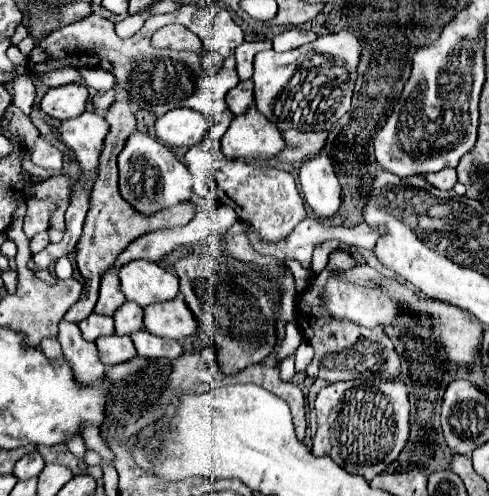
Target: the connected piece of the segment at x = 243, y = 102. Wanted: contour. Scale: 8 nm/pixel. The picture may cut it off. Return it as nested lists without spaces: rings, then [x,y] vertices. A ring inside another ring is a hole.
[[[243,80],[239,82],[229,94],[227,94],[227,104],[229,110],[235,116],[241,116],[249,110],[249,106],[253,106],[253,80]]]

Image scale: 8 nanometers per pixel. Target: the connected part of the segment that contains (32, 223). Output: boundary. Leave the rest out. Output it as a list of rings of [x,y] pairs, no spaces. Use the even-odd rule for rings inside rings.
[[[29,198],[27,202],[27,216],[25,216],[25,224],[23,224],[23,232],[25,236],[31,240],[37,232],[45,232],[49,228],[49,218],[55,212],[57,204],[51,200],[43,200],[43,198]]]

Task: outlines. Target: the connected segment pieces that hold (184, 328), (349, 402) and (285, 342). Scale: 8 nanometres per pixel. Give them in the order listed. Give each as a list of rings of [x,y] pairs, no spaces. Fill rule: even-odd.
[[[177,296],[167,304],[151,304],[145,308],[145,330],[149,330],[153,336],[181,342],[193,338],[199,324],[193,312],[187,308],[183,296]]]
[[[349,380],[325,386],[315,400],[317,410],[317,434],[313,440],[313,452],[317,456],[329,454],[341,468],[351,474],[361,474],[365,480],[375,478],[393,464],[407,438],[409,438],[409,400],[401,380]]]
[[[289,322],[287,328],[285,328],[285,338],[281,340],[281,344],[277,346],[277,352],[275,352],[275,360],[277,364],[281,364],[287,356],[293,356],[301,344],[301,332],[297,332],[297,324],[295,322]]]

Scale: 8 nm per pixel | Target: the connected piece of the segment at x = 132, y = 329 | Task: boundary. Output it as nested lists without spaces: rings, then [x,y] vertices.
[[[125,302],[113,316],[115,334],[131,336],[143,328],[143,308],[133,302]]]

